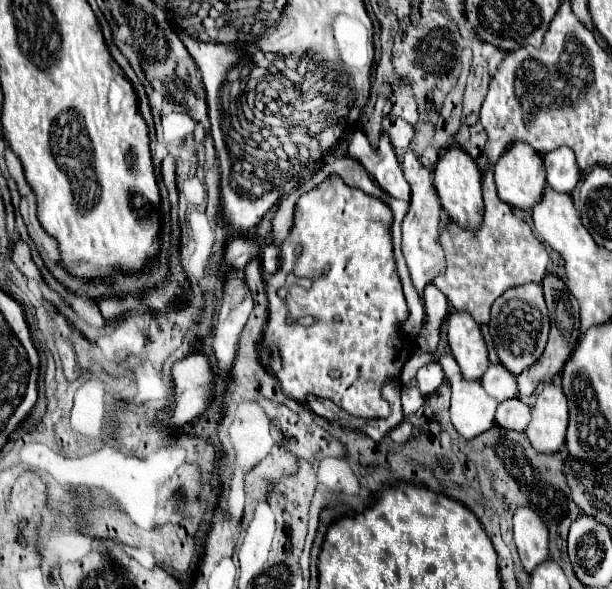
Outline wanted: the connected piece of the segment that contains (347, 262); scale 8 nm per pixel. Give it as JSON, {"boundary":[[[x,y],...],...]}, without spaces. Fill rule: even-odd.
{"boundary":[[[329,176],[323,184],[305,192],[297,200],[293,228],[281,244],[279,270],[269,280],[269,322],[263,336],[263,344],[267,344],[273,352],[271,372],[279,380],[285,396],[305,402],[307,394],[315,394],[331,400],[351,416],[387,418],[389,404],[381,396],[381,388],[385,380],[401,374],[411,354],[411,346],[407,344],[407,356],[401,356],[405,342],[401,340],[399,324],[409,316],[409,308],[393,260],[391,222],[393,214],[385,202],[359,188],[347,186],[339,176]],[[287,274],[313,280],[313,286],[305,290],[307,302],[303,310],[293,300],[279,298],[277,294],[279,288],[285,286]],[[301,316],[311,316],[313,322],[307,326],[299,324]]]}

